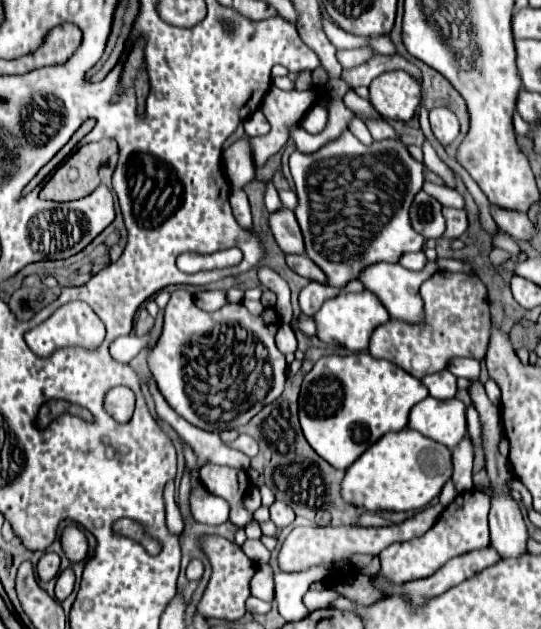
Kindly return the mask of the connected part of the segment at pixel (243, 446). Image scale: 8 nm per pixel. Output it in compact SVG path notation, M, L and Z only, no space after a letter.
M241 434L235 442L229 442L229 446L231 448L237 448L237 450L241 450L243 454L247 454L249 458L253 458L255 454L257 454L257 442L251 438L251 436L247 436L247 434Z

